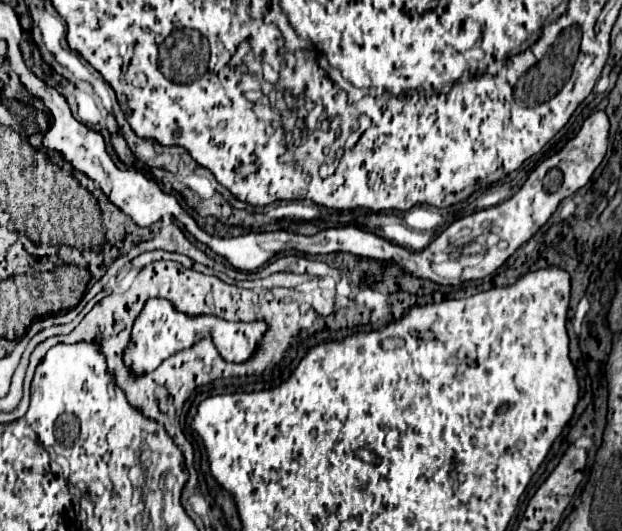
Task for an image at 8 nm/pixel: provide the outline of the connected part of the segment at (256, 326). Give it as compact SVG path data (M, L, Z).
M150 298L142 312L138 314L134 326L132 326L132 336L130 344L124 352L124 364L130 368L134 376L144 376L160 366L162 360L168 356L194 346L202 338L212 338L214 346L218 348L220 356L228 362L246 362L254 352L256 346L266 332L266 322L228 322L218 316L186 316L184 312L178 312L174 304L166 298Z

